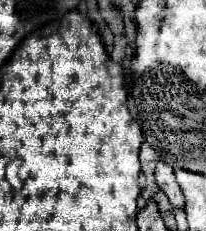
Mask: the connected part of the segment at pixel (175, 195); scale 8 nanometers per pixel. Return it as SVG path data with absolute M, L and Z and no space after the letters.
M159 162L157 168L155 168L155 182L157 186L167 194L169 202L175 206L175 208L183 208L183 194L181 194L181 188L173 176L173 168Z

